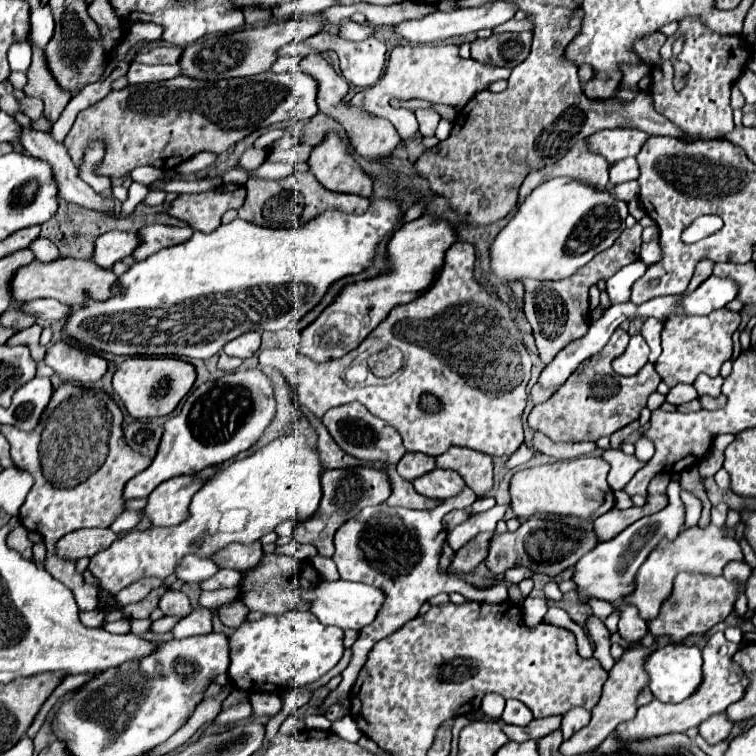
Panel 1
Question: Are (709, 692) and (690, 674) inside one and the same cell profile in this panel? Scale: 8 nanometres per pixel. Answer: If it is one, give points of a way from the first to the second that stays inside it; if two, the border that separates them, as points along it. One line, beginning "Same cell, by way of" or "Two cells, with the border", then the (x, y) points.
Two cells, with the border (654, 699), (659, 700), (659, 702), (678, 704), (683, 702), (683, 700), (689, 699), (700, 688), (700, 685), (703, 681), (702, 650)

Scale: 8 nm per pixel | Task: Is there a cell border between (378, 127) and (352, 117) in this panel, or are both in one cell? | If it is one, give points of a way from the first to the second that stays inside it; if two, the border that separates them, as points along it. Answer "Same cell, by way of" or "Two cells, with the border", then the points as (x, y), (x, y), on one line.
Same cell, by way of (365, 125)

